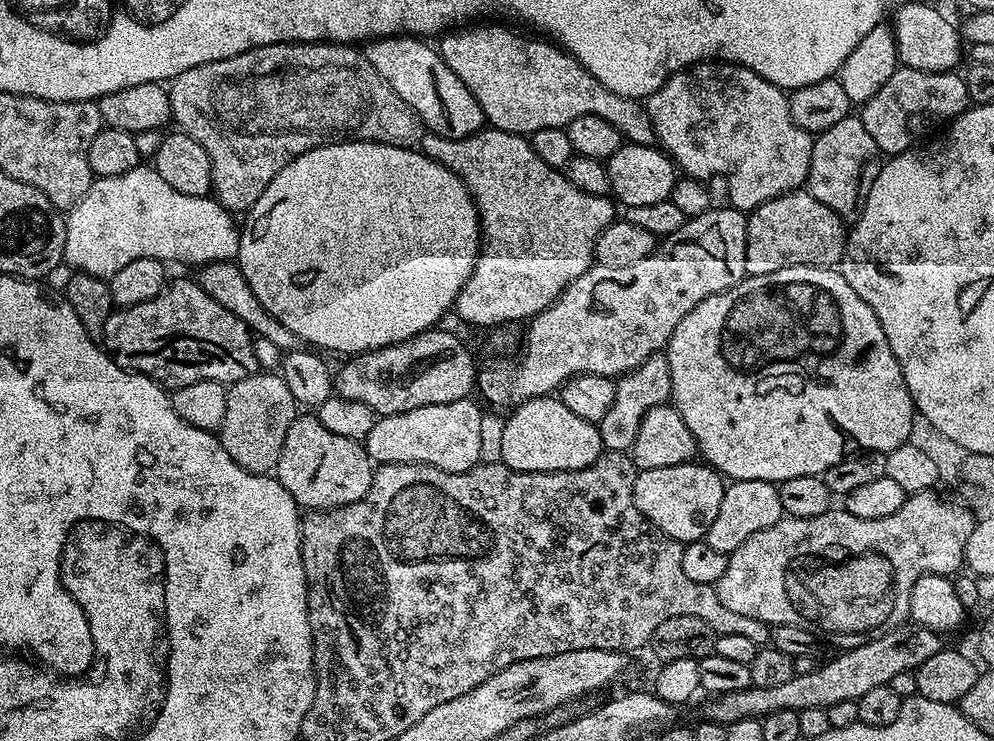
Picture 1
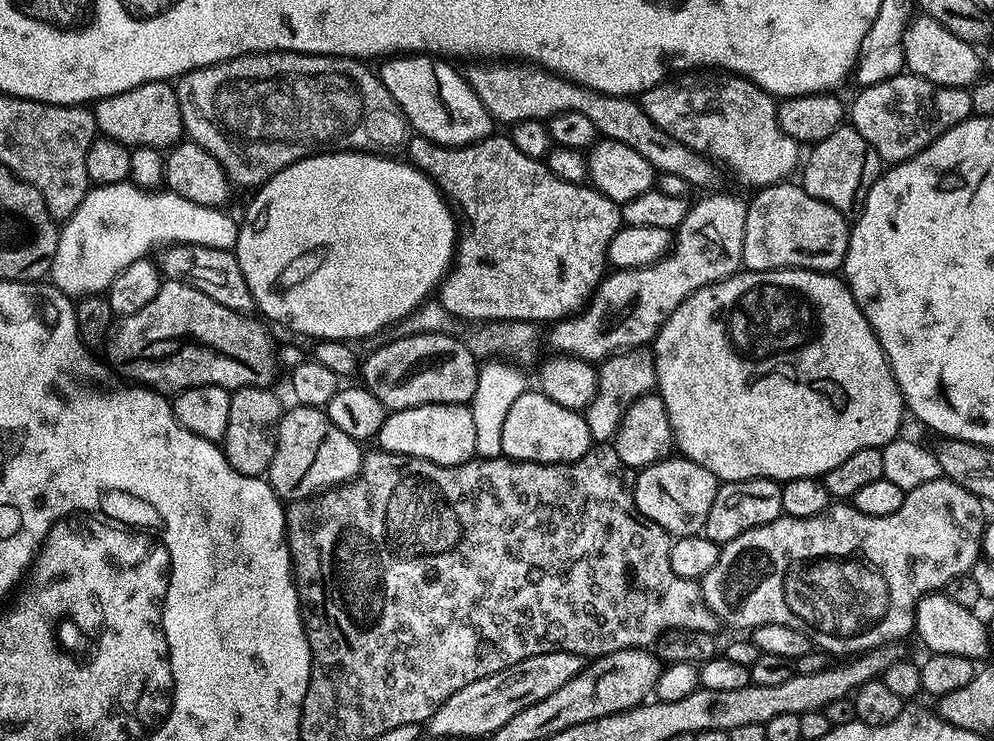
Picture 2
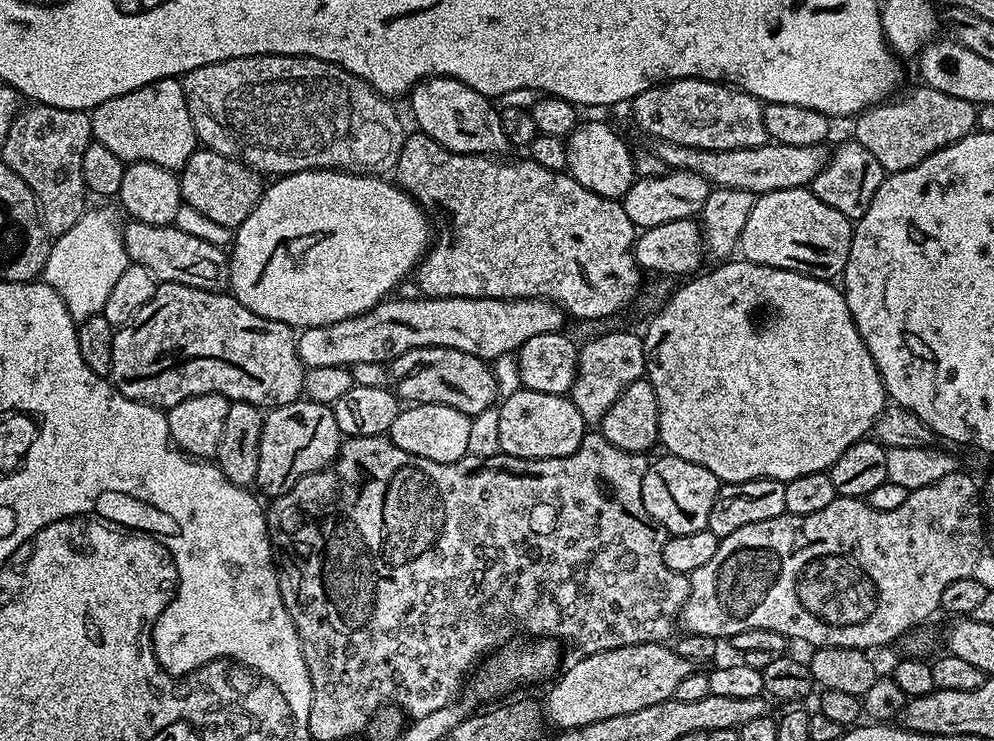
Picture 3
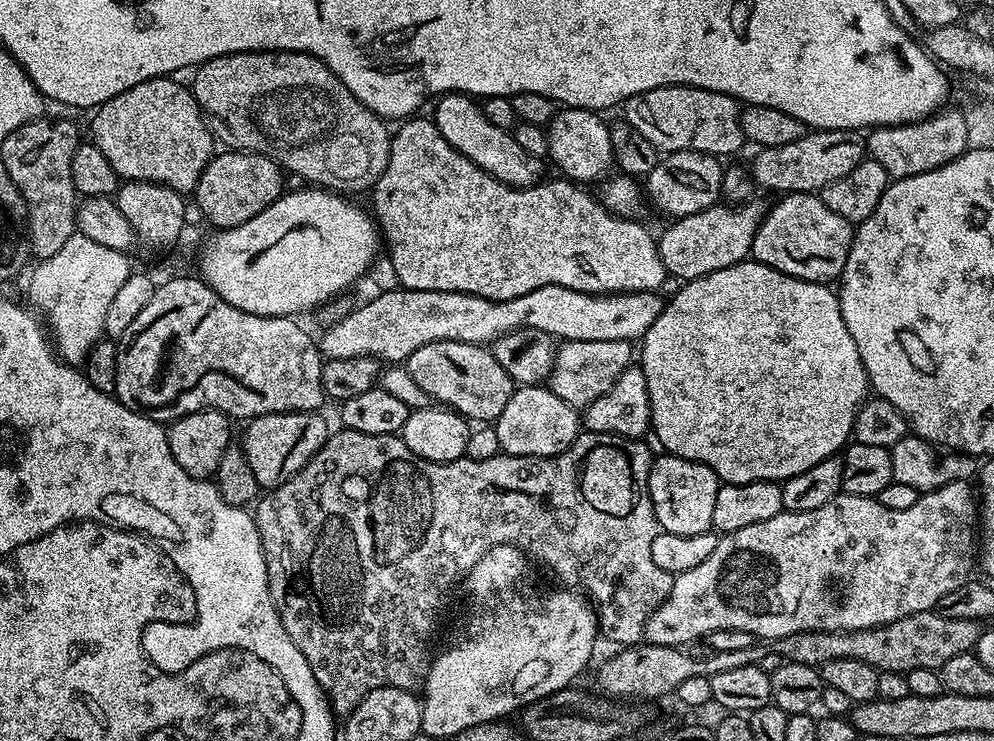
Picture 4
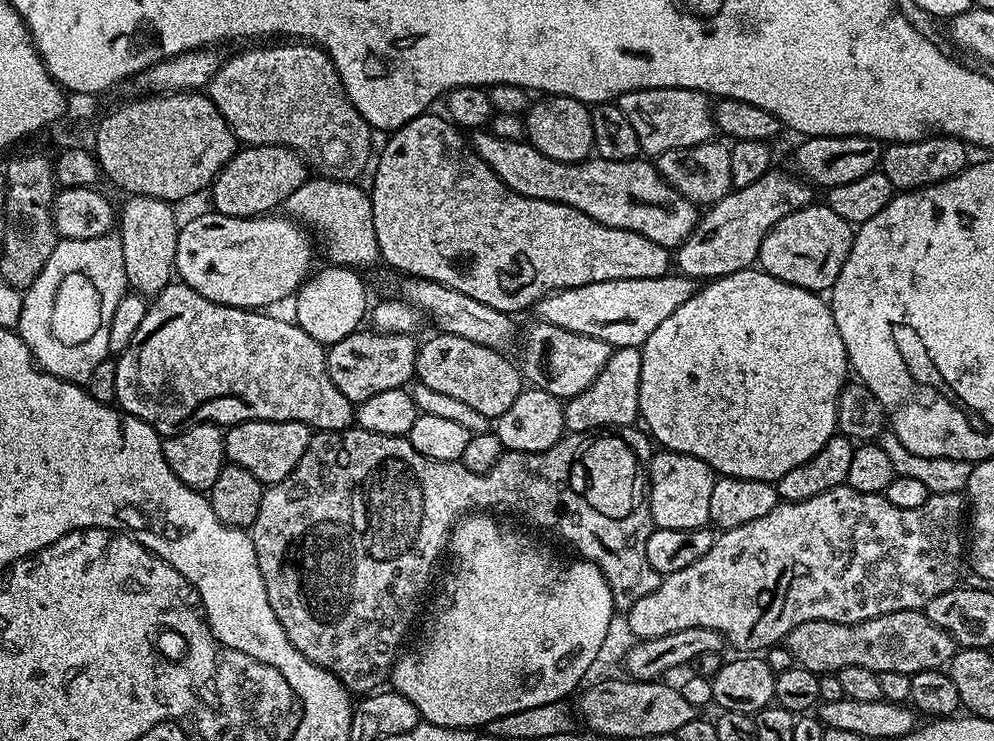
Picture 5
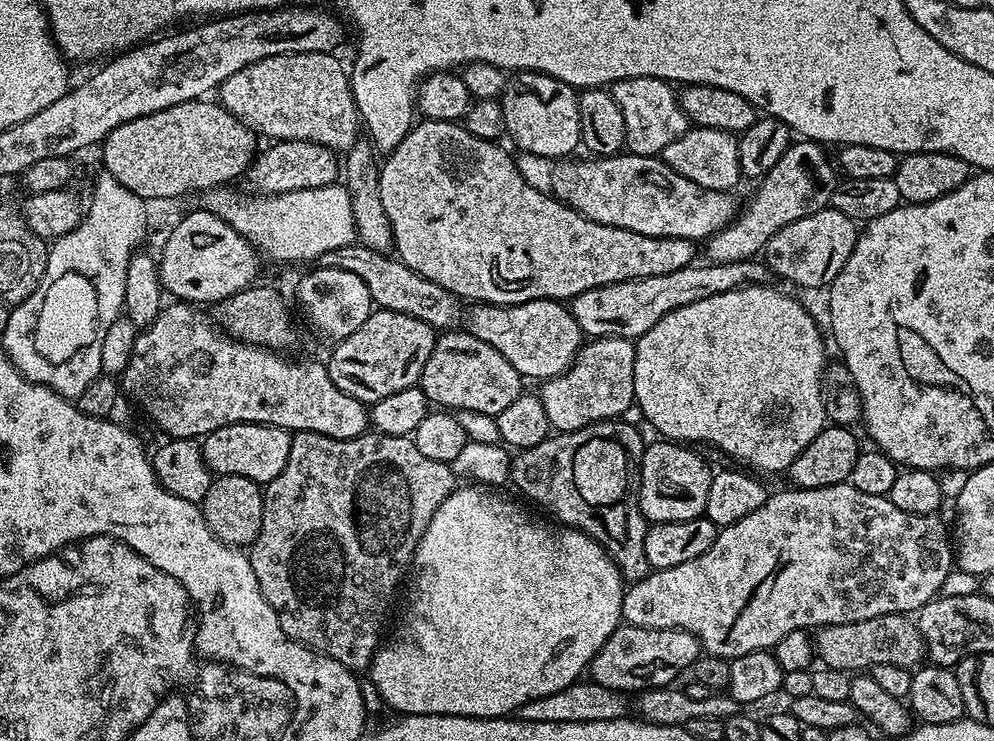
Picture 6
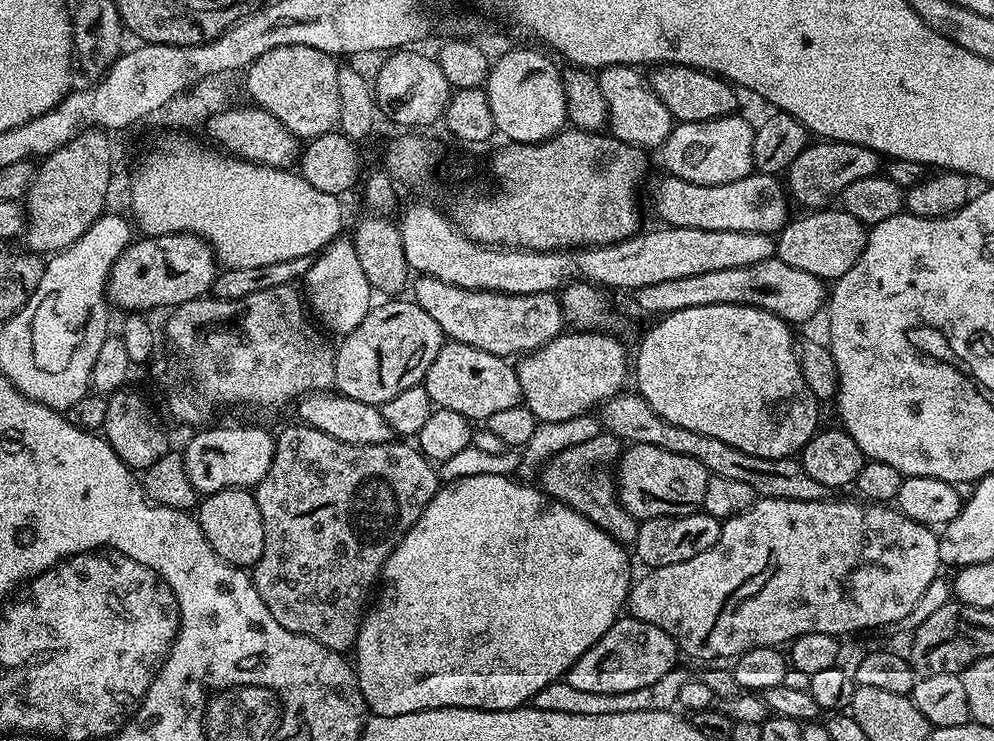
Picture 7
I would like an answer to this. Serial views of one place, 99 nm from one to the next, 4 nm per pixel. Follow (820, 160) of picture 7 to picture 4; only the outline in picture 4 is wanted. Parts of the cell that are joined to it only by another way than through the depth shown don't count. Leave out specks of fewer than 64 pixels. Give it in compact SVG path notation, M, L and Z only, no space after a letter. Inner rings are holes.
M753 198L746 204L735 206L717 202L698 214L673 219L669 223L672 225L658 236L662 266L669 277L677 276L680 282L697 280L706 274L714 274L714 270L726 270L726 266L749 259L754 234L758 234L758 226L763 222L766 211L765 205L760 205L758 201Z

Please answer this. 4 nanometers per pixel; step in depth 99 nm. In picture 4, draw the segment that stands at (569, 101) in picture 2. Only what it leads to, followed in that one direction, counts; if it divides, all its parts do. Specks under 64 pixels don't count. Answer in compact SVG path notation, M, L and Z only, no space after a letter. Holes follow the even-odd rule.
M805 131L802 138L794 142L786 142L786 146L777 148L761 148L750 163L752 179L761 189L769 188L775 194L789 192L811 192L819 194L830 182L838 182L838 178L846 178L854 166L858 166L866 158L866 140L859 131L821 132Z

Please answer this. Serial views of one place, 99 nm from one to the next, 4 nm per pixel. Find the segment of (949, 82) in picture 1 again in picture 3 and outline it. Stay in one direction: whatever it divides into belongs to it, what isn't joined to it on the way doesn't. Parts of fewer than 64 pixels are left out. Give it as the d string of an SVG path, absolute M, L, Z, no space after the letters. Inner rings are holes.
M919 87L901 100L874 104L855 117L855 140L878 158L885 173L910 170L910 166L918 166L918 162L930 158L930 154L977 131L977 105L966 102L966 98L942 94L937 88Z

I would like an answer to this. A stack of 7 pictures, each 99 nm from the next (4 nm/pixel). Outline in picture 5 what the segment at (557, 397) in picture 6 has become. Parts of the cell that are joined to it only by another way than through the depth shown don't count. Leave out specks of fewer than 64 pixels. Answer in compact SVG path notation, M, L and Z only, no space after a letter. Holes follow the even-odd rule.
M618 348L602 366L602 374L586 390L564 404L564 426L568 432L595 432L602 428L627 428L637 423L638 382L642 378L640 348Z

